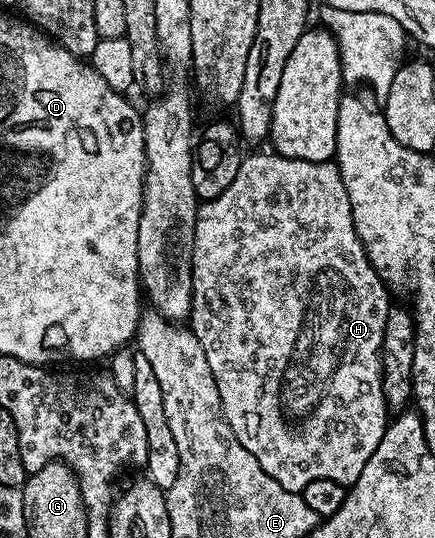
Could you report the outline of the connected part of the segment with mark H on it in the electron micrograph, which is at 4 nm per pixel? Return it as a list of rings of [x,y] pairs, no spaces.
[[[275,152],[267,153],[249,153],[238,168],[238,176],[234,176],[233,182],[230,183],[230,188],[226,188],[226,192],[222,192],[222,196],[218,196],[209,202],[200,202],[196,207],[196,239],[194,240],[194,256],[192,257],[190,329],[195,334],[198,344],[202,344],[202,352],[206,352],[206,364],[210,364],[210,372],[214,372],[214,384],[218,384],[218,396],[222,400],[224,419],[230,424],[230,428],[234,432],[234,436],[242,444],[242,448],[246,448],[246,452],[250,452],[250,456],[254,456],[254,460],[258,460],[258,464],[262,464],[264,471],[274,480],[278,480],[278,484],[282,484],[282,488],[287,490],[303,492],[306,484],[310,484],[310,480],[334,480],[347,488],[355,484],[358,476],[362,476],[362,468],[366,468],[366,460],[370,460],[370,456],[374,456],[374,448],[378,448],[378,444],[384,435],[384,430],[390,421],[390,411],[382,392],[382,360],[380,359],[382,332],[386,328],[386,316],[390,309],[390,301],[388,302],[390,291],[378,276],[376,269],[370,264],[370,260],[364,251],[364,245],[360,243],[360,237],[354,228],[350,196],[346,192],[346,184],[342,184],[340,169],[337,168],[335,161],[311,162],[310,160],[294,160],[293,158],[283,158]]]

